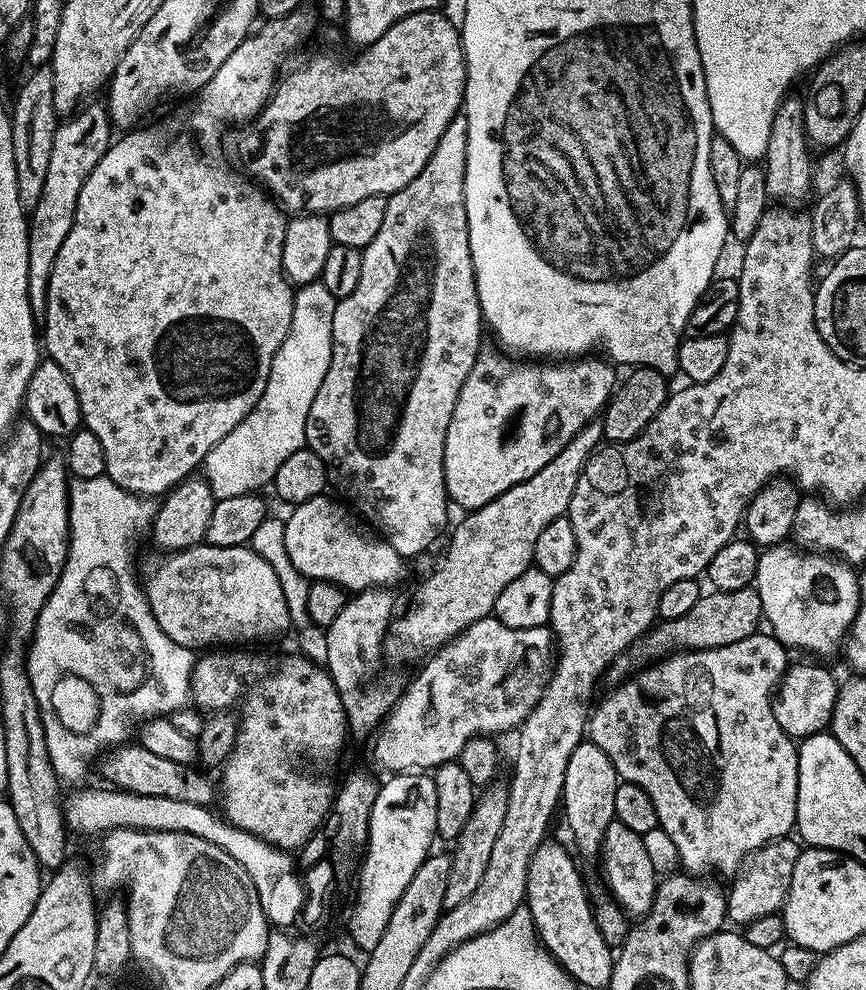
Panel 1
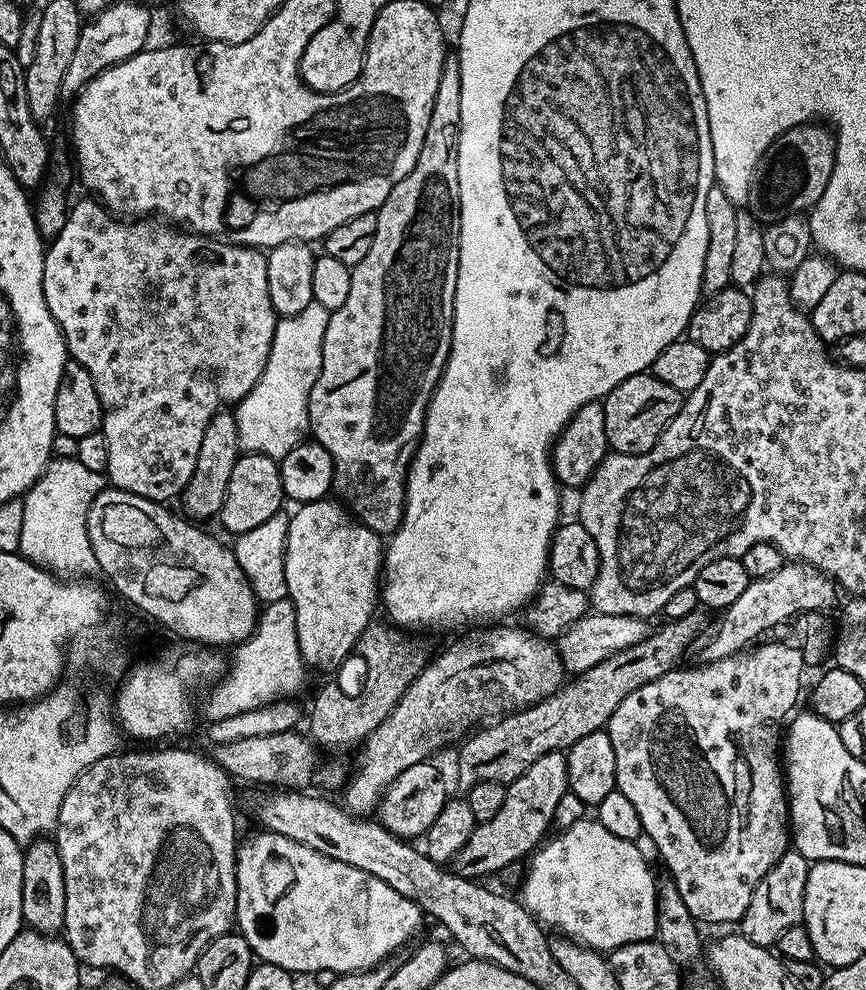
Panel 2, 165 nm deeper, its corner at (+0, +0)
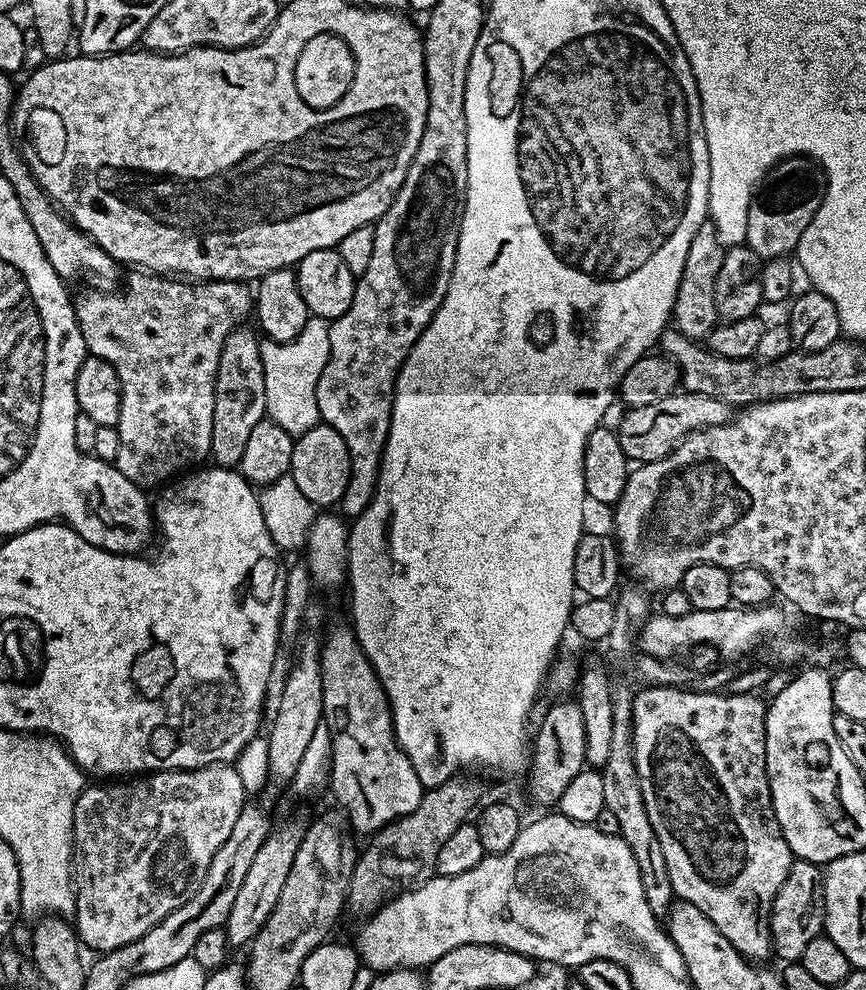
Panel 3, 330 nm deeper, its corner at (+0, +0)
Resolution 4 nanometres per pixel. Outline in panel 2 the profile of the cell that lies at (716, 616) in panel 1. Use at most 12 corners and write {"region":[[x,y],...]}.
{"region":[[703,611],[473,731],[461,789],[507,786],[683,661]]}

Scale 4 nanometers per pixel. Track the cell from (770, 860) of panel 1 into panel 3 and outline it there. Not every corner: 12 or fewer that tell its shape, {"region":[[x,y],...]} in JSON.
{"region":[[793,859],[766,927],[799,962],[824,932],[824,874]]}

